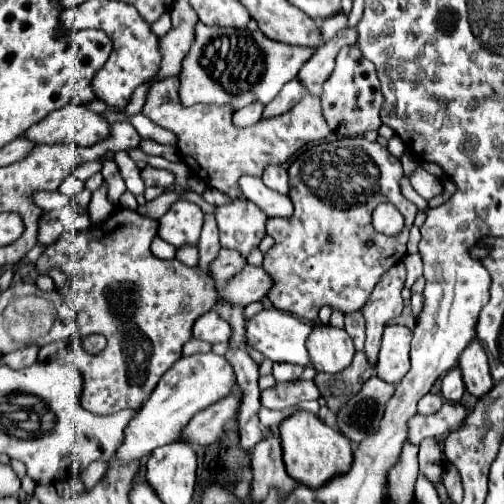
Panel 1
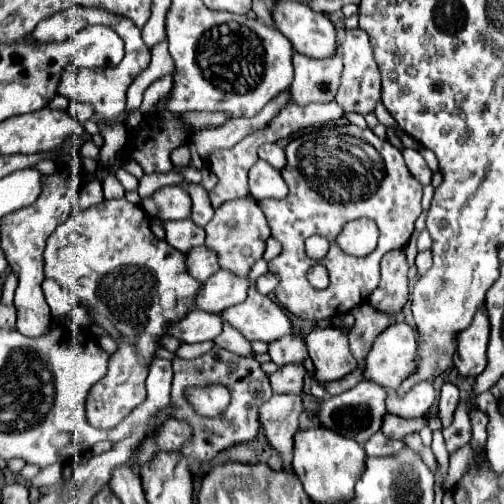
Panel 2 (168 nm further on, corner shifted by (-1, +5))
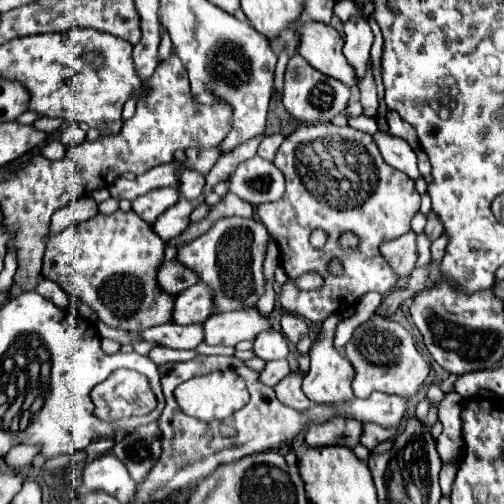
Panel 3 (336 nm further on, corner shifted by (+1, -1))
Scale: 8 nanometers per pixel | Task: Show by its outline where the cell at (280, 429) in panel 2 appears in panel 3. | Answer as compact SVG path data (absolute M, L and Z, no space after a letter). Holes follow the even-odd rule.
M296 370L296 372L290 372L284 380L280 380L280 384L276 384L274 392L276 392L276 398L284 404L284 406L290 406L294 410L306 410L308 408L308 398L304 398L304 392L302 392L302 378L304 378L304 372Z

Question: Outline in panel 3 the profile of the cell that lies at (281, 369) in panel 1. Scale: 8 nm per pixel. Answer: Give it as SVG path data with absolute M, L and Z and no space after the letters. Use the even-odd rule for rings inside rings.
M268 328L264 330L264 334L258 334L258 338L254 338L252 342L252 352L262 358L264 362L268 360L280 360L288 356L288 340L282 332Z

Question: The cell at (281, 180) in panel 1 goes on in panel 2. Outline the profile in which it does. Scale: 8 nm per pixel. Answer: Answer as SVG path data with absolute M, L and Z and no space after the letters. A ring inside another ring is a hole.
M264 144L258 148L258 156L262 160L266 160L270 166L282 170L286 166L286 156L284 156L284 148L280 144Z

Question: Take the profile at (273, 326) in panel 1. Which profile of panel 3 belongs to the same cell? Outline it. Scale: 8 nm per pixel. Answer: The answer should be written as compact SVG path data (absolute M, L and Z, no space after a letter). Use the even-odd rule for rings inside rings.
M232 310L210 314L204 328L204 342L210 346L236 346L242 340L254 340L262 330L270 328L270 322L252 310Z

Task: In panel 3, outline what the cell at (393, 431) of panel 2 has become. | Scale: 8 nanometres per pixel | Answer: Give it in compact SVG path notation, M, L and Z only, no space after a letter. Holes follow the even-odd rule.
M364 424L364 434L360 434L360 444L366 448L374 448L384 440L390 440L396 434L396 430L390 428L382 428L378 424Z

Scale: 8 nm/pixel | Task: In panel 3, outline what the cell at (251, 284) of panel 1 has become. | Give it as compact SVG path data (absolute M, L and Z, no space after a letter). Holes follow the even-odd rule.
M204 284L190 286L188 290L182 290L174 296L174 310L172 310L172 322L176 324L202 324L208 316L214 312L212 294Z

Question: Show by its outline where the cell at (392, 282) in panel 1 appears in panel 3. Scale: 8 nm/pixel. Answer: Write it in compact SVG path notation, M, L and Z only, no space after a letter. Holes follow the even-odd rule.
M410 230L408 234L404 234L398 240L386 242L382 248L384 258L390 262L390 266L394 268L394 272L400 278L408 278L410 272L416 266L418 260L418 248L416 248L416 234Z

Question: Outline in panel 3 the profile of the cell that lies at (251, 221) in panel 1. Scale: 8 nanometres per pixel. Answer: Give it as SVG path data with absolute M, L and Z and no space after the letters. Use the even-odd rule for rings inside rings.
M222 218L216 220L208 232L190 244L180 246L176 260L198 274L198 282L204 282L212 290L212 300L218 312L254 308L258 298L266 292L266 278L262 262L266 256L268 230L260 220L246 218Z

